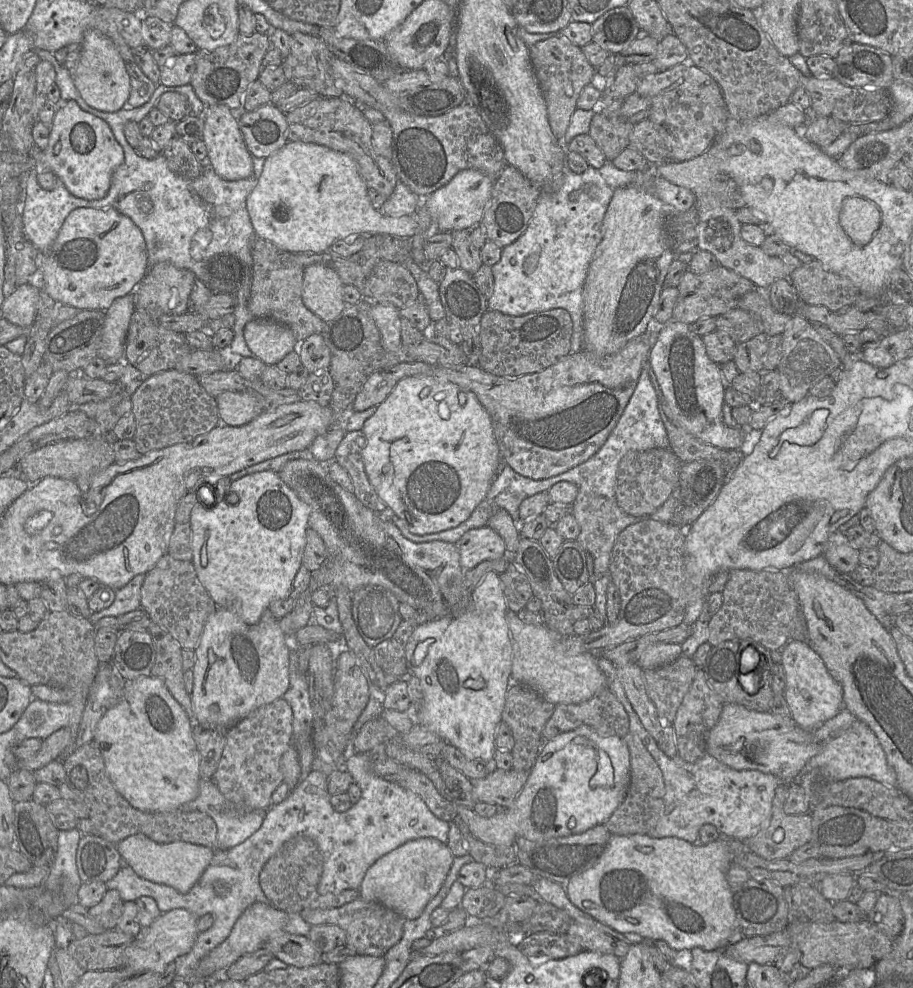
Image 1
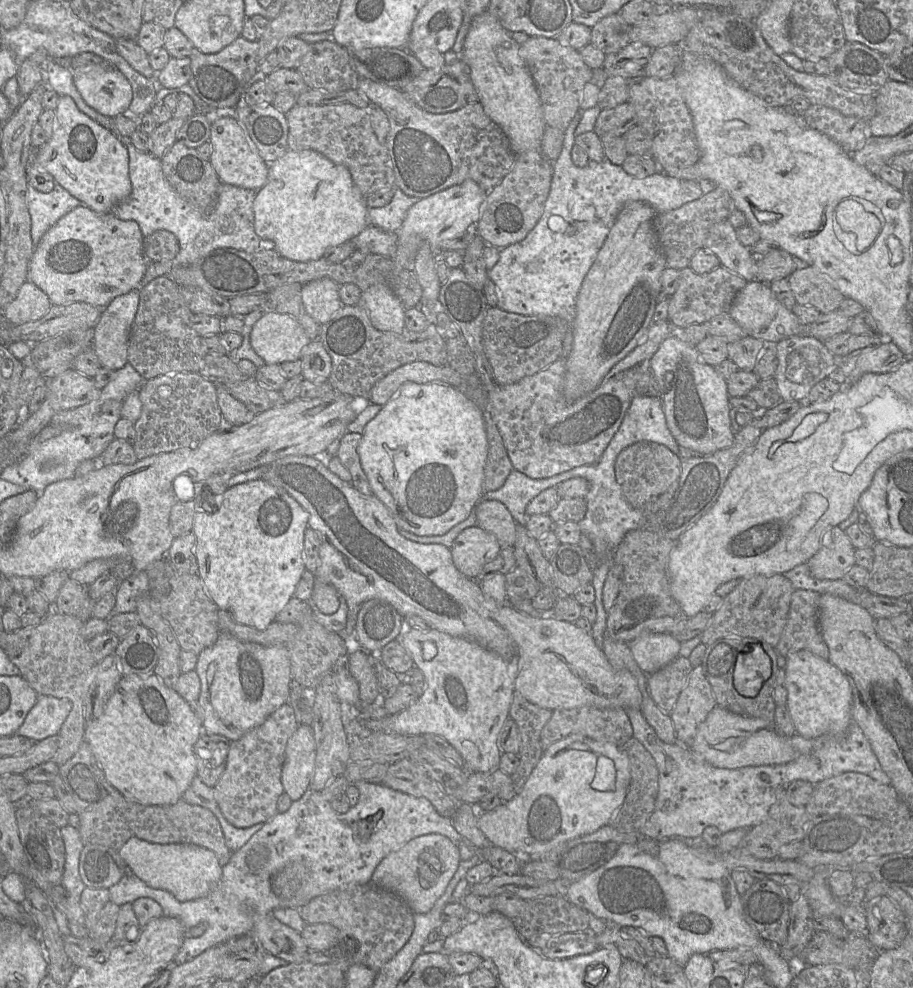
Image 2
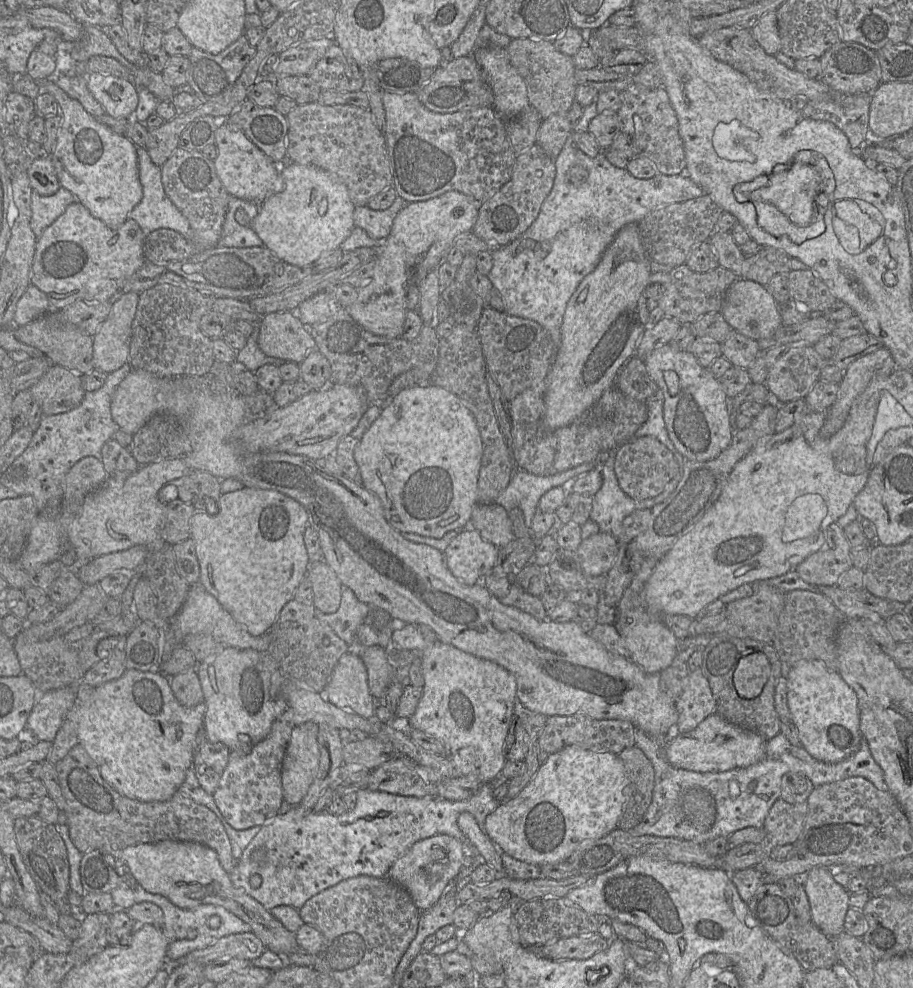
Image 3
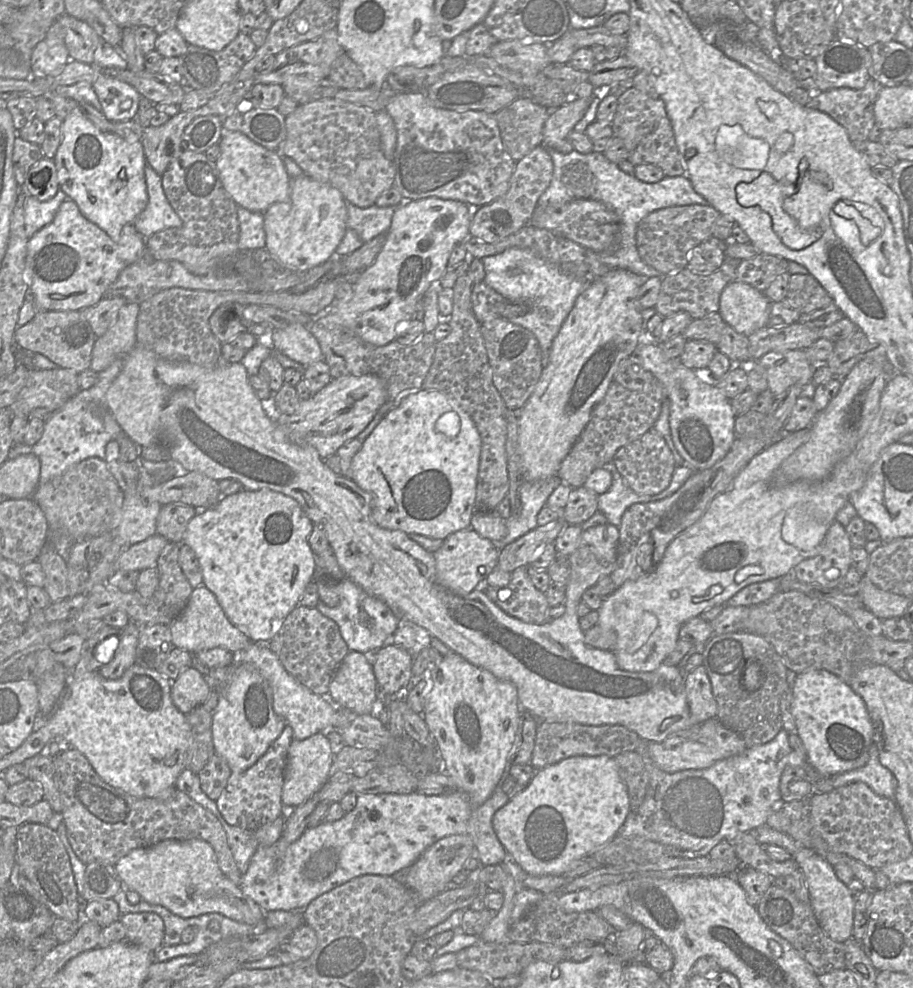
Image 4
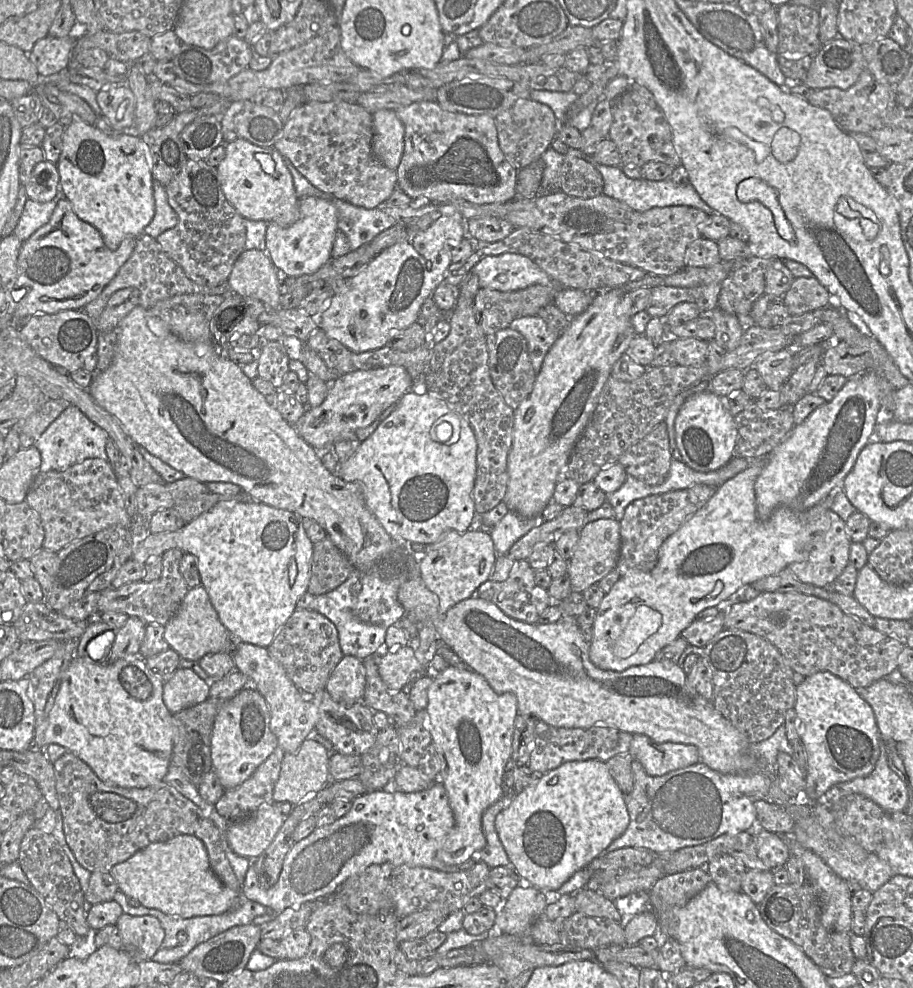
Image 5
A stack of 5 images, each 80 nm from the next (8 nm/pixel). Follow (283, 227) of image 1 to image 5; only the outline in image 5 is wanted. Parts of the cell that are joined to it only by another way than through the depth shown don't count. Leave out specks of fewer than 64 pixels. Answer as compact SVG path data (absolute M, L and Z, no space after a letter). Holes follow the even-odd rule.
M319 197L301 198L299 199L299 219L292 226L283 228L274 222L267 223L265 254L285 277L313 274L331 258L334 239L338 231L337 223L337 210L330 200Z

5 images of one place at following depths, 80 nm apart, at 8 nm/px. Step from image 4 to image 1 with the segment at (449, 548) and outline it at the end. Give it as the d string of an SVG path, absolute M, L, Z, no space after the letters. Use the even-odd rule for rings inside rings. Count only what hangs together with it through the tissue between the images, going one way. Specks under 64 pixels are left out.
M488 525L466 531L456 543L460 565L470 570L483 561L504 557L505 543L502 537Z

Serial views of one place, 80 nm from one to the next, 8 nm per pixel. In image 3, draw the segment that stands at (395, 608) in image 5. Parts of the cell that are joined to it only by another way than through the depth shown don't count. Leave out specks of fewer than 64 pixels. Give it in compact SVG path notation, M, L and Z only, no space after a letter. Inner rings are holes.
M342 586L341 601L338 610L332 614L325 614L314 608L316 618L329 625L334 633L348 646L356 641L359 626L370 611L370 606L358 600L354 592Z

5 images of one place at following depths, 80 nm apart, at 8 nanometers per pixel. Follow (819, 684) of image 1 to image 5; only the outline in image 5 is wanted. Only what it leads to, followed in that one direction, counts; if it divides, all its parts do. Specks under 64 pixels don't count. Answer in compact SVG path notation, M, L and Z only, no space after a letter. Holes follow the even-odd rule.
M823 671L796 686L794 710L808 758L803 800L817 802L832 786L868 776L880 756L879 730L871 706L850 684Z

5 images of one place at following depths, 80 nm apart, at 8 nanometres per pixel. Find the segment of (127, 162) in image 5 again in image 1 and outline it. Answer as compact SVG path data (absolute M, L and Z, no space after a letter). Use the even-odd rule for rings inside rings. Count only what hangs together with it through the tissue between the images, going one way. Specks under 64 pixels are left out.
M69 100L55 113L48 146L43 155L36 155L35 170L38 173L53 172L77 198L100 200L107 195L112 175L123 162L123 148L109 125L103 119L82 110L75 100Z

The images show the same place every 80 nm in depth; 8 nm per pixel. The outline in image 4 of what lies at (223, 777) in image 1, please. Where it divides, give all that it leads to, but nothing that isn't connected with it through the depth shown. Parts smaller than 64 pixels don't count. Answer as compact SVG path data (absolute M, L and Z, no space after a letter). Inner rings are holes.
M286 725L279 737L254 765L243 772L231 772L225 789L215 800L218 811L229 825L255 831L282 815L283 774L292 740L292 728Z

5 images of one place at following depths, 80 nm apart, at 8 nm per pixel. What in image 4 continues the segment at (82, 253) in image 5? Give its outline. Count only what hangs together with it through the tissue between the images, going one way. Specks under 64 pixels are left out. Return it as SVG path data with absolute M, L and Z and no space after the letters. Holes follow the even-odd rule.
M67 198L54 220L28 241L25 282L38 311L82 311L96 305L127 266L136 262L145 250L145 238L133 223L121 230L117 243L87 220L77 204Z

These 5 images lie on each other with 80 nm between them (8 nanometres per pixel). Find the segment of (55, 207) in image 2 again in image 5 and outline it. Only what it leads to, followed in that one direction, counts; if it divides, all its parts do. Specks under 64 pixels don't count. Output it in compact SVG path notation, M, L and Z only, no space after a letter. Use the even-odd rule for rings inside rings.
M59 184L55 198L49 202L40 203L28 198L13 232L16 237L21 242L28 240L34 232L49 222L57 203L63 198L66 196Z

